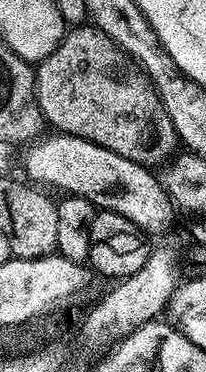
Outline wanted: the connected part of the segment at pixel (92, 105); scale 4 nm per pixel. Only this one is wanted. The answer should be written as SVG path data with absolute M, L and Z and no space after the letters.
M98 26L72 27L35 73L37 103L54 131L91 140L150 168L164 167L178 153L175 124L171 124L147 72Z

